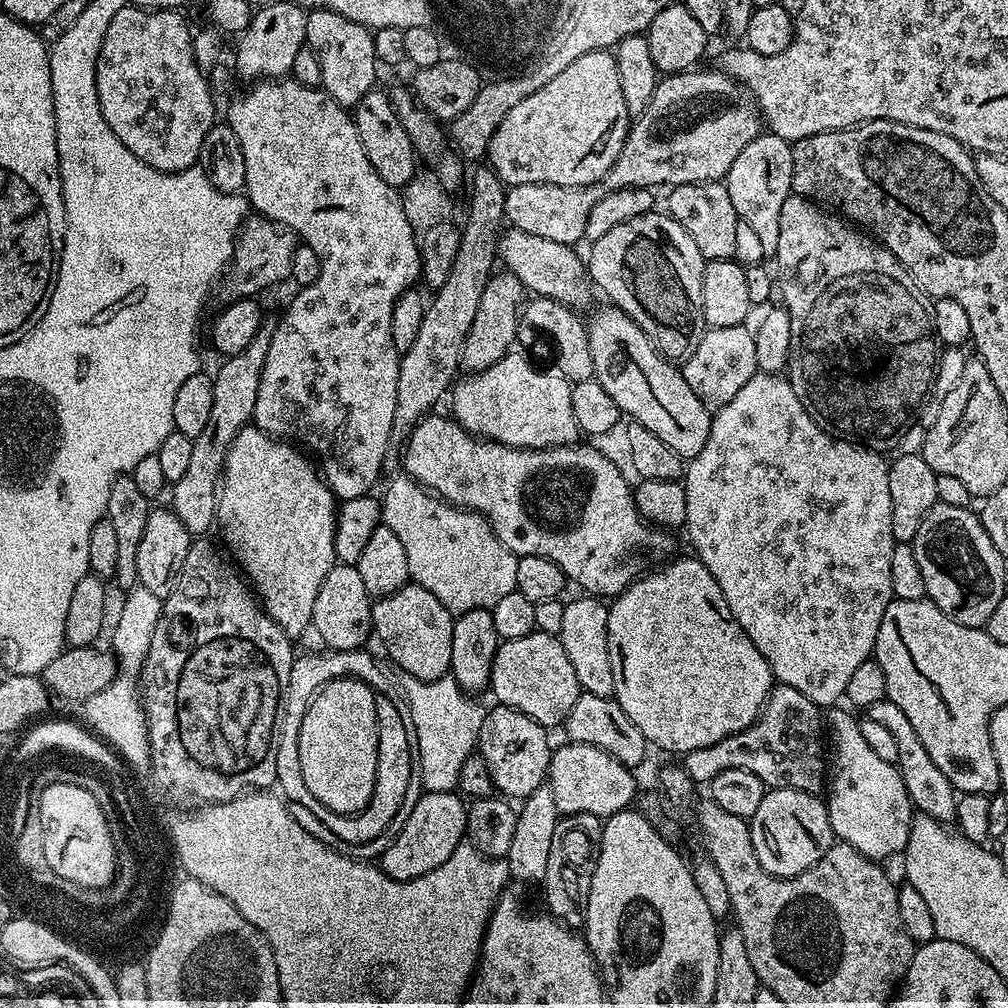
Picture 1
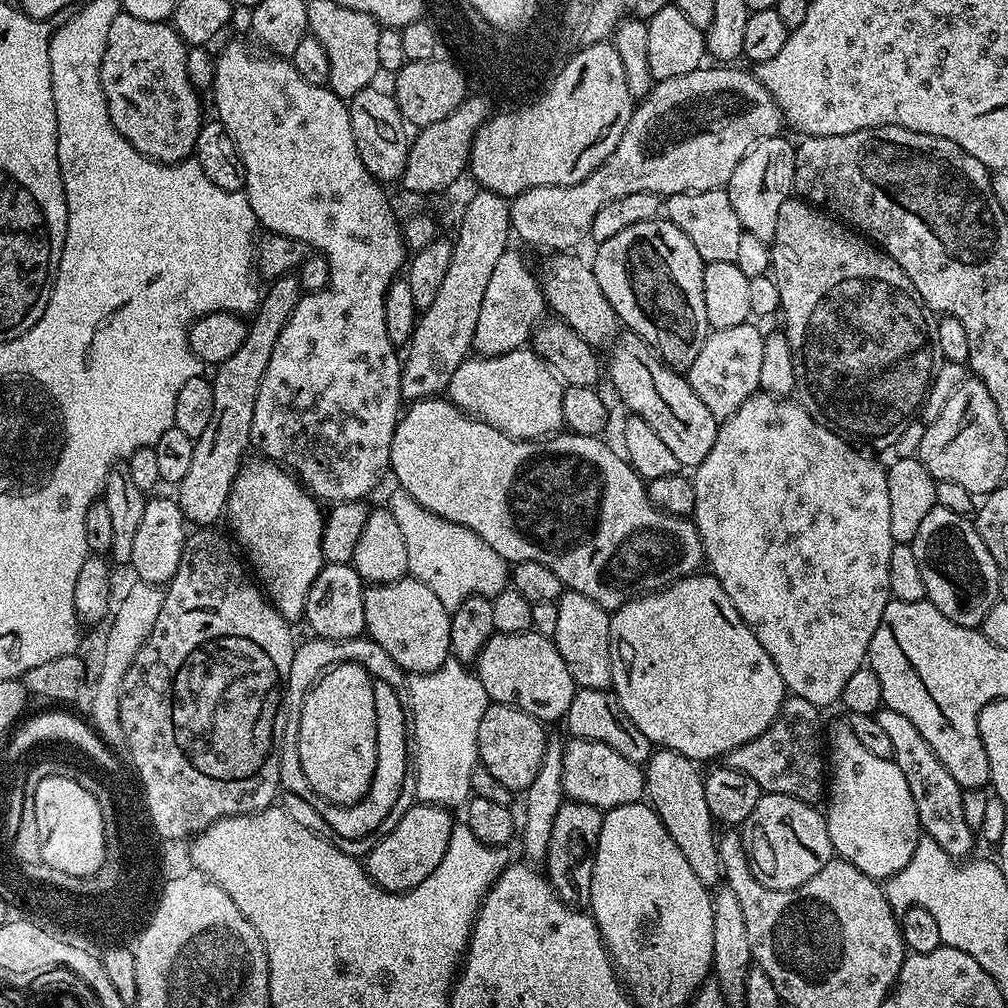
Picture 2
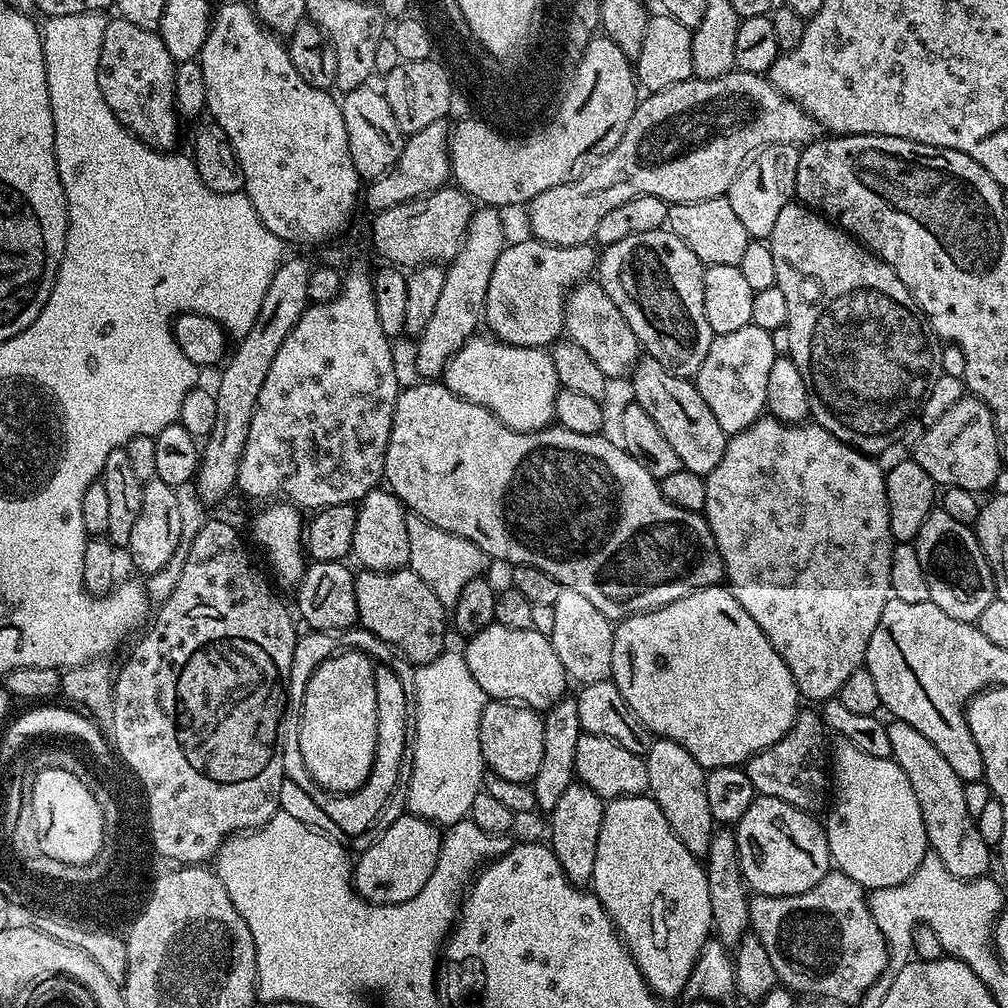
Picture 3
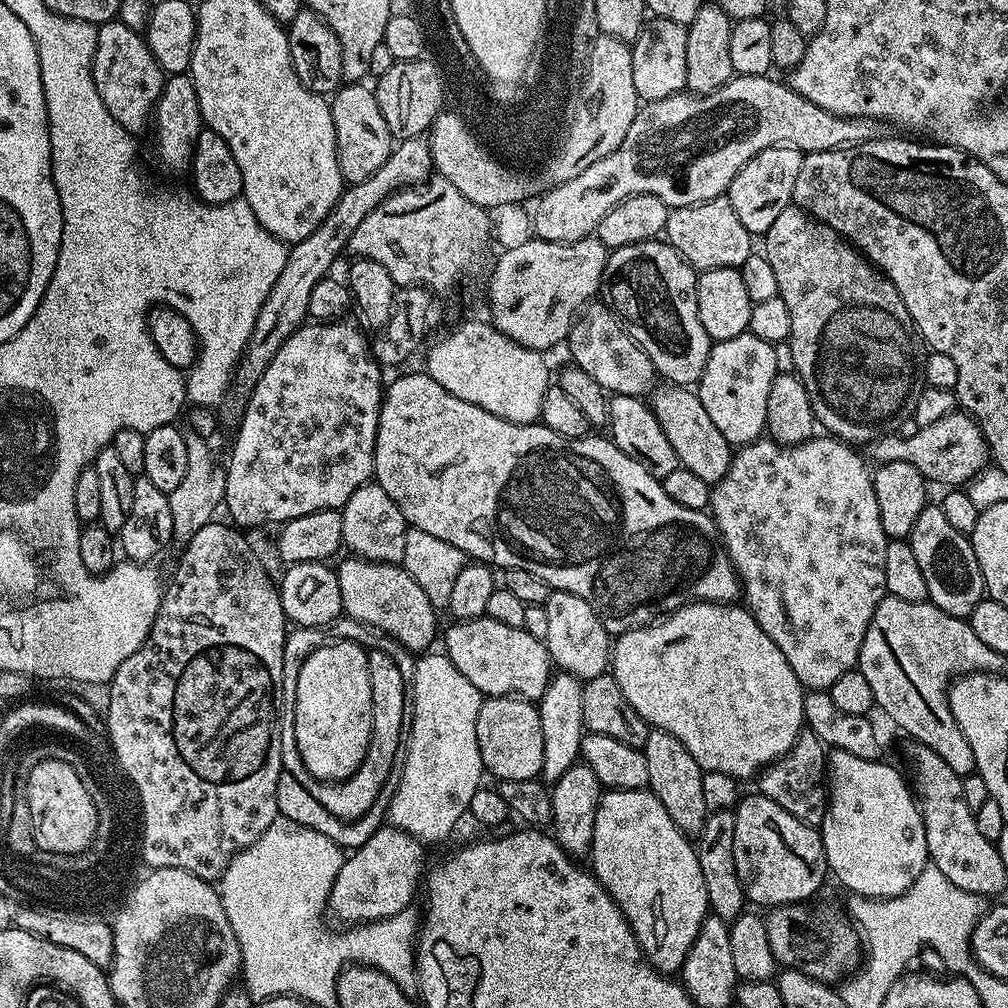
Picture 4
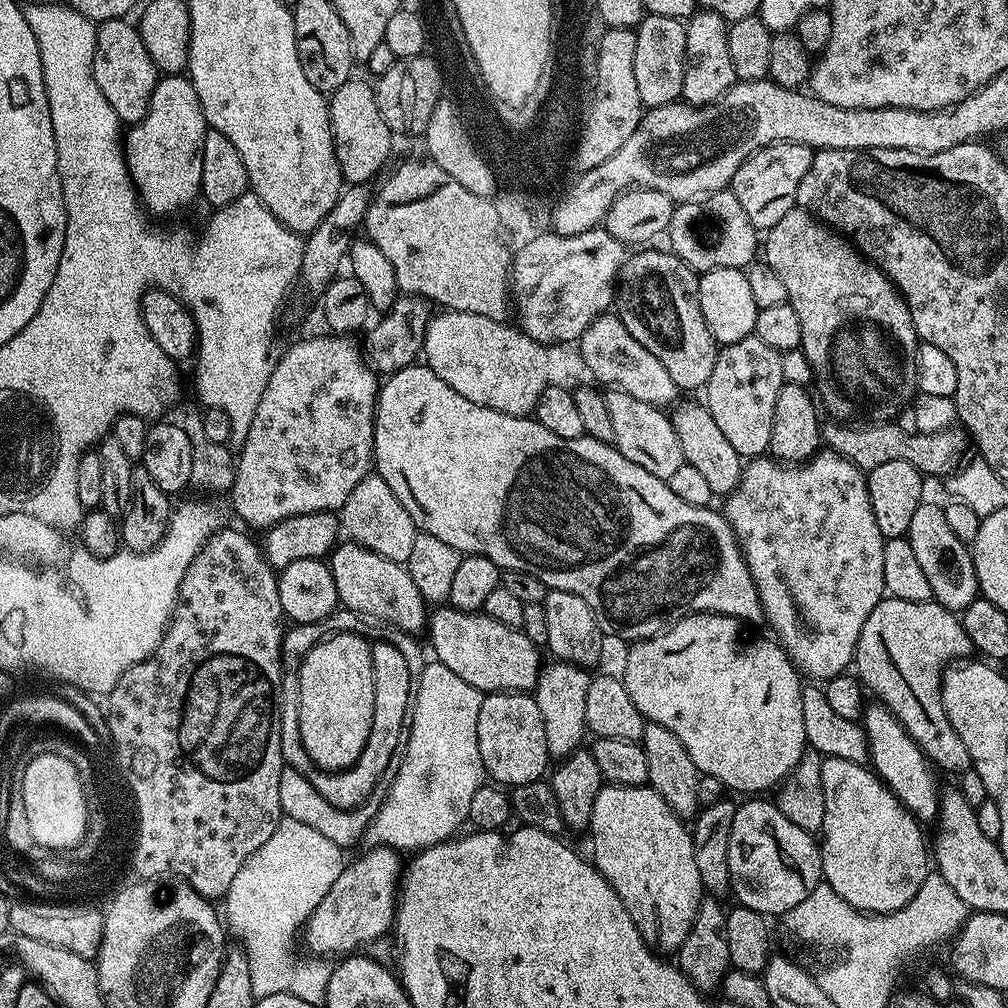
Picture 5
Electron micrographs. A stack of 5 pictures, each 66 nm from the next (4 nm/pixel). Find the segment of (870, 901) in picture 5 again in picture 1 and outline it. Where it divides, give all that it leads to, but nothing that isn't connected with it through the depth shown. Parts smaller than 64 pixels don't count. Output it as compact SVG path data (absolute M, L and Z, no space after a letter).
M829 707L826 712L826 732L830 737L830 783L826 788L826 803L832 835L839 843L849 844L869 860L884 862L887 856L899 857L910 838L914 815L912 799L902 782L899 767L890 762L882 762L882 758L878 758L878 754L870 750L866 738L862 738L860 720L852 717L853 713L847 707L840 707Z

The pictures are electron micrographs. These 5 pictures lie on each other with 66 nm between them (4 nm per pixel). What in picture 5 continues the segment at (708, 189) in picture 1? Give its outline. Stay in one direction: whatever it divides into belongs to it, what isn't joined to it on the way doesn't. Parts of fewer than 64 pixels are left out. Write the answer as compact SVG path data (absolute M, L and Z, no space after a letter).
M731 190L711 192L701 200L676 204L672 209L667 240L672 255L686 262L686 266L690 266L697 274L715 268L747 269L758 256L758 230L746 218L746 212Z

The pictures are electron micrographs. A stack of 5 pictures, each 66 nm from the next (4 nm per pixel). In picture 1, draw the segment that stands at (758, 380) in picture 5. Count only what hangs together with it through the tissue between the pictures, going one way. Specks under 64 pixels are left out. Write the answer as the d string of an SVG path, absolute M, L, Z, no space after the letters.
M739 324L738 326L722 326L721 328L708 328L702 342L698 342L698 350L690 354L683 361L682 371L686 378L686 386L702 398L702 402L710 410L726 406L746 382L758 371L754 358L753 329Z

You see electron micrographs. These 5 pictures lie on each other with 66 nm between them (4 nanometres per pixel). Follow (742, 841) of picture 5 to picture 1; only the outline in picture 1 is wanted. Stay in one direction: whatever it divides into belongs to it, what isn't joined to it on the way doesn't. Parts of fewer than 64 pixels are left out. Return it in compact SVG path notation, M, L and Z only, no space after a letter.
M769 788L750 821L754 854L772 876L801 876L830 850L834 843L828 805L819 795L793 788Z

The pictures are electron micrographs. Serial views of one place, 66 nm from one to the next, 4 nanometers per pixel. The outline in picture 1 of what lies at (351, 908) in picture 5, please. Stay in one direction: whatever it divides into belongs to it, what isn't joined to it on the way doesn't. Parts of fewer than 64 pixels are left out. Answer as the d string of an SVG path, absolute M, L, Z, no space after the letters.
M455 791L424 792L415 797L414 803L409 807L394 838L388 840L386 847L379 853L381 856L380 860L378 859L378 867L391 880L422 878L422 874L430 874L434 870L438 870L438 866L442 866L442 862L446 862L446 858L450 858L450 854L454 854L457 846L465 843L467 830L468 810L465 801Z

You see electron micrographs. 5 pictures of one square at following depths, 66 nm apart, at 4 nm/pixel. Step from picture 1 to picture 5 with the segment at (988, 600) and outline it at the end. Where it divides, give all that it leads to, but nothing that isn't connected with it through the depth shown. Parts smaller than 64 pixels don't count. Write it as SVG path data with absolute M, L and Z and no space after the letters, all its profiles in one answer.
M921 502L918 510L914 510L914 518L910 518L906 539L914 546L914 555L926 573L930 582L932 599L944 608L963 610L978 598L980 587L974 574L974 562L969 545L960 540L954 530L946 522L946 514L938 503Z

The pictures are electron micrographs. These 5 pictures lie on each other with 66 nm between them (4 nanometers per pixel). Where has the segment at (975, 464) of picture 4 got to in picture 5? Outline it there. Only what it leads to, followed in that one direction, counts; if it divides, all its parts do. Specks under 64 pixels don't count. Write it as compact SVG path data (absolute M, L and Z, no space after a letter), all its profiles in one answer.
M828 422L822 428L823 443L865 473L872 472L874 466L882 466L882 462L901 460L910 462L910 466L917 468L925 477L947 478L961 467L965 459L964 451L970 448L970 437L960 426L943 428L937 432L913 431L911 435L904 436L896 422L868 422L863 426L853 426L848 422Z

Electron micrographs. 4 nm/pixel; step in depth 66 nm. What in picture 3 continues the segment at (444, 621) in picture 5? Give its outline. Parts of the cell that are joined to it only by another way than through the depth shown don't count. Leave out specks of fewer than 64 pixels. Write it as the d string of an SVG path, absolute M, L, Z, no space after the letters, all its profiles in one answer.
M495 622L467 637L468 645L462 648L466 666L474 674L474 682L493 700L507 700L535 708L543 714L553 708L559 700L565 699L564 692L570 681L558 654L554 654L551 639L538 630L510 630Z

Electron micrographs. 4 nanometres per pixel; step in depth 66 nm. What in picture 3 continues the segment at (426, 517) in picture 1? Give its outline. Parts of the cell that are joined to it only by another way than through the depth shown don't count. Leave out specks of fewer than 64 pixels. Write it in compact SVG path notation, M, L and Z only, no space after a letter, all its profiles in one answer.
M413 515L408 516L406 534L410 534L408 567L418 574L418 578L422 578L422 582L426 582L426 586L430 586L430 590L434 590L434 594L438 594L438 602L445 606L458 602L458 594L462 594L462 586L466 586L466 582L485 575L486 557L481 548L474 546L474 542Z

